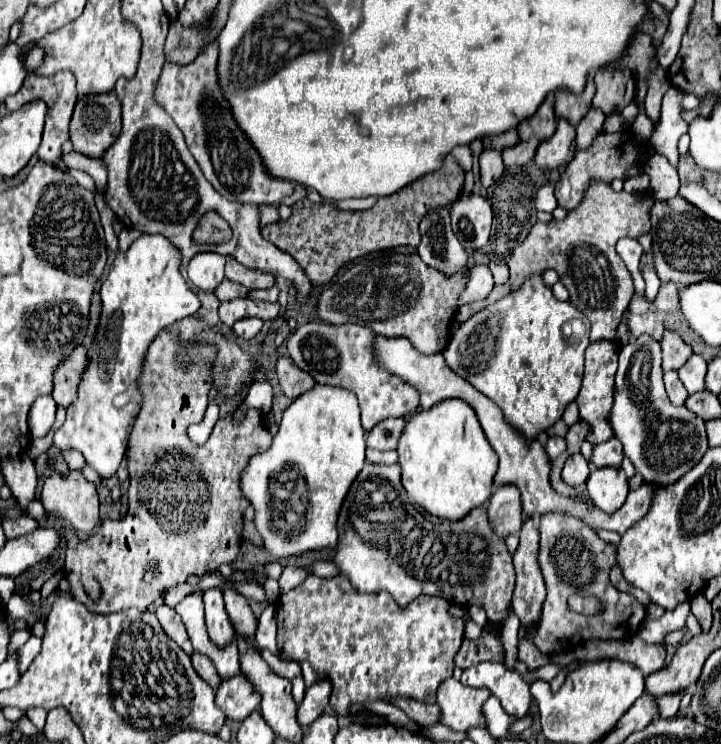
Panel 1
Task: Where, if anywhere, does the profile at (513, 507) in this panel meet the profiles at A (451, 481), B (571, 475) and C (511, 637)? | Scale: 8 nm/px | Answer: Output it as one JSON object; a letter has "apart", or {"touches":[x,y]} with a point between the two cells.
{"A":{"touches":[490,496]},"B":"apart","C":"apart"}

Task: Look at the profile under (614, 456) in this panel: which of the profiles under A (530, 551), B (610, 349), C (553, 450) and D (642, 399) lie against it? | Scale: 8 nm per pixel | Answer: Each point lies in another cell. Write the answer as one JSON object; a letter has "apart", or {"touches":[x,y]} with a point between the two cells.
{"A":"apart","B":{"touches":[604,441]},"C":"apart","D":{"touches":[621,444]}}

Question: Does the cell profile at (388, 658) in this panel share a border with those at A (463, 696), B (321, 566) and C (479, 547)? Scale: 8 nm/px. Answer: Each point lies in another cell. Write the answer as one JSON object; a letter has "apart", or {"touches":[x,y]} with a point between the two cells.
{"A":{"touches":[439,685]},"B":{"touches":[324,576]},"C":{"touches":[393,597]}}

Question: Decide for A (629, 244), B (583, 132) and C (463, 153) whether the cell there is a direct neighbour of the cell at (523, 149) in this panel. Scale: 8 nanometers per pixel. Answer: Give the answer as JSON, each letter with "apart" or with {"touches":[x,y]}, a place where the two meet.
{"A":"apart","B":"apart","C":"apart"}

